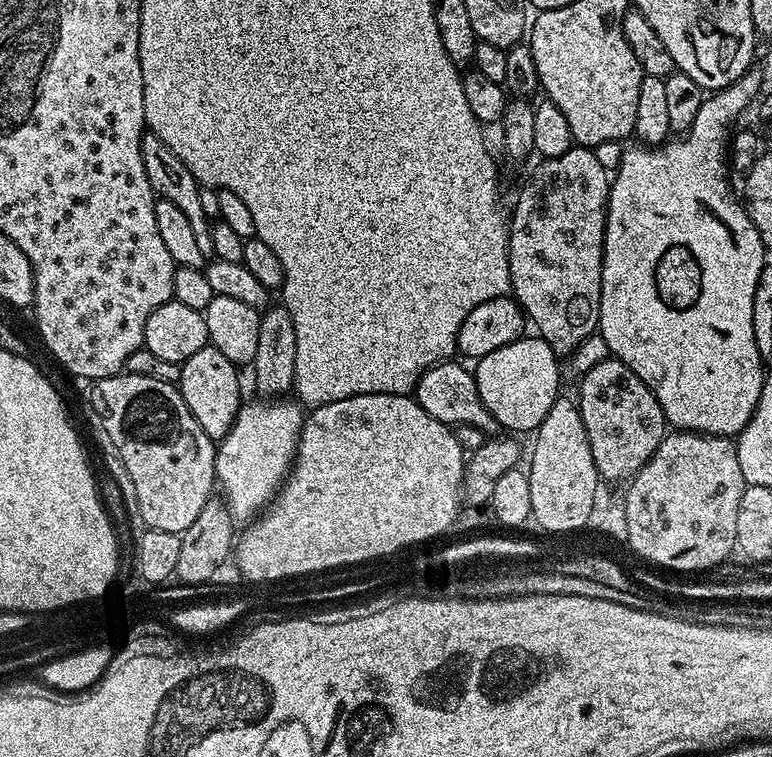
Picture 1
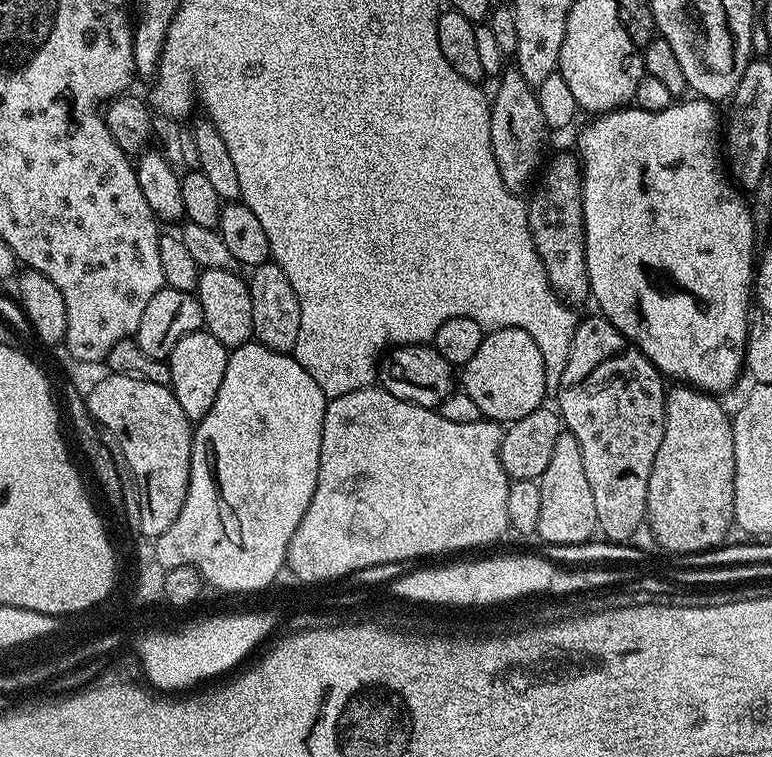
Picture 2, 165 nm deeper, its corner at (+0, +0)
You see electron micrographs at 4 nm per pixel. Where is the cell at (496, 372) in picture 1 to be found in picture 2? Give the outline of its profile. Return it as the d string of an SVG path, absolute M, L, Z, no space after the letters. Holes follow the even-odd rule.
M493 328L478 346L474 358L462 365L462 391L474 400L481 417L497 422L526 418L546 400L546 370L538 342L517 328Z

